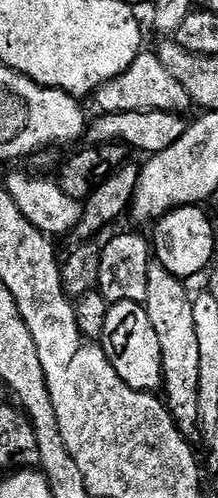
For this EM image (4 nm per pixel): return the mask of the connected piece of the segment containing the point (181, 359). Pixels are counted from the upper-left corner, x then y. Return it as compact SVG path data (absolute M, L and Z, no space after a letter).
M154 261L147 273L147 297L143 306L159 337L165 406L182 435L193 437L202 426L199 415L199 344L198 330L195 329L194 296L189 295L185 287L188 286L182 279L167 273L162 263Z

